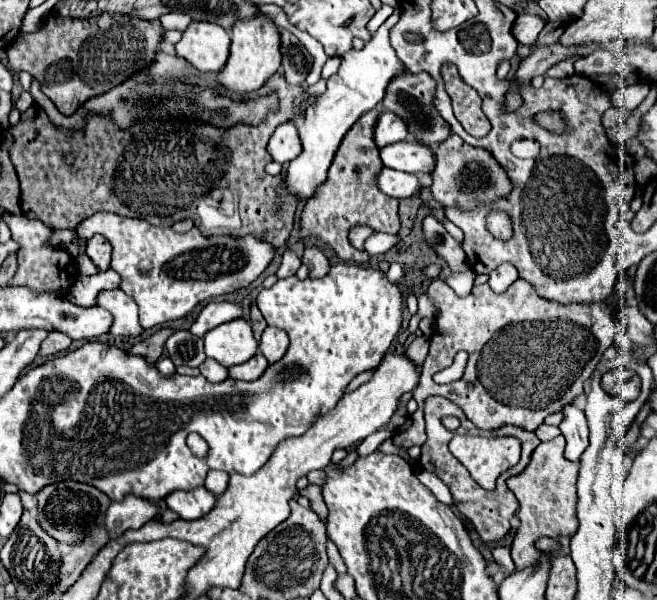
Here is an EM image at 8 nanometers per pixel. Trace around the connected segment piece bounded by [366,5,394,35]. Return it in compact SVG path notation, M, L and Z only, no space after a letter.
M382 5L382 9L378 9L378 11L374 13L374 17L372 17L372 19L368 21L368 25L366 25L366 29L370 31L370 35L392 15L392 11L394 11L394 9L392 9L390 5Z

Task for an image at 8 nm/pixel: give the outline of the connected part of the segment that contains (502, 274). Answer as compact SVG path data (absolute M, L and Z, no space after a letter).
M502 263L500 267L496 267L492 273L490 273L490 279L488 279L488 285L494 293L502 293L506 291L514 281L518 279L518 271L514 265L510 263Z

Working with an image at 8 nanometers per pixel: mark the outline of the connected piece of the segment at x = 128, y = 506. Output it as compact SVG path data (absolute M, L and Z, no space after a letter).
M126 497L124 501L114 501L104 519L104 527L110 537L122 535L126 529L140 529L146 521L156 517L156 505L140 497Z

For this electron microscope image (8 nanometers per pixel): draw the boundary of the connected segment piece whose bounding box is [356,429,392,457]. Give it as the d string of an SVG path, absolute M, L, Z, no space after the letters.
M380 429L380 431L376 431L376 433L368 435L368 437L366 437L358 447L356 447L358 457L366 457L366 455L374 453L374 451L376 451L376 447L378 447L382 441L390 439L390 437L392 437L392 433L390 433L390 431L386 431L386 429Z

